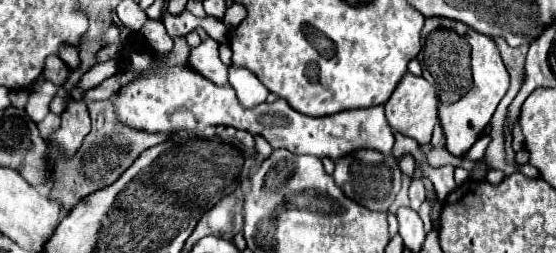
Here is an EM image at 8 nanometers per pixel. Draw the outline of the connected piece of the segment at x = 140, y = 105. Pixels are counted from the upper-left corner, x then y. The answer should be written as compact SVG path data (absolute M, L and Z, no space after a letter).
M177 38L171 54L153 54L157 70L131 82L113 98L115 112L123 124L145 132L201 132L209 126L233 126L237 130L251 130L253 136L263 136L275 150L285 148L293 154L311 154L317 158L331 158L333 162L363 148L379 150L381 154L389 154L393 148L395 138L385 120L383 106L347 110L323 118L311 118L295 112L281 98L273 104L263 102L255 108L243 108L231 84L217 86L187 66L189 52L191 48L187 46L185 38Z

